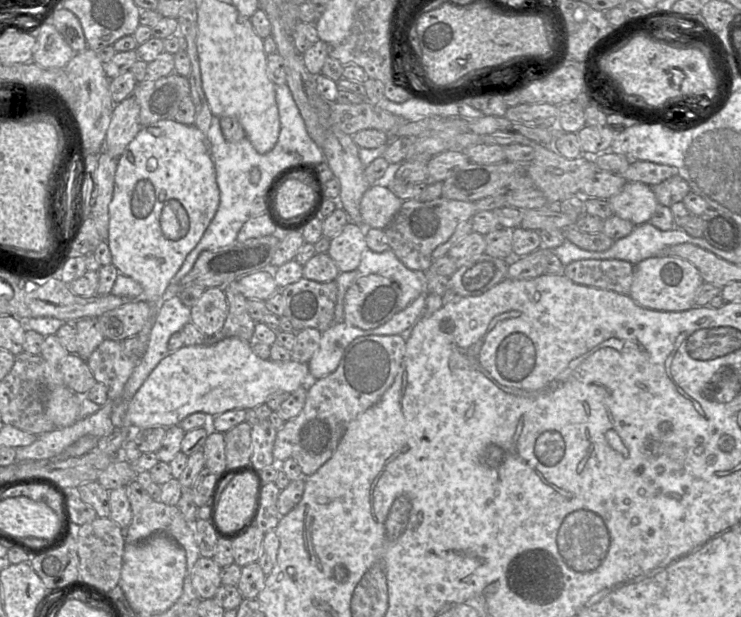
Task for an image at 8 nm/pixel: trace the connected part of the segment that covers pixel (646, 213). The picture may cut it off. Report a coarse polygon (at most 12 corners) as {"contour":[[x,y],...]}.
{"contour":[[627,182],[608,201],[614,215],[649,222],[659,205],[652,186]]}

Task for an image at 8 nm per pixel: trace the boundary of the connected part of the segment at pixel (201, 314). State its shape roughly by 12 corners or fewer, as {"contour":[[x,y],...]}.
{"contour":[[223,288],[205,289],[191,309],[191,322],[207,337],[228,315]]}

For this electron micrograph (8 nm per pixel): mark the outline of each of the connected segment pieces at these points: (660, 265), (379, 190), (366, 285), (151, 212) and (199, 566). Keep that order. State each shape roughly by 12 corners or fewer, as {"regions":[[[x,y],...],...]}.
{"regions":[[[688,260],[634,265],[629,296],[659,311],[694,308],[704,283]],[[371,185],[360,201],[362,227],[385,229],[403,200]],[[378,274],[355,280],[344,322],[377,328],[399,310],[401,289]],[[163,119],[117,159],[107,243],[155,308],[220,200],[207,138]],[[199,557],[190,578],[199,597],[214,598],[221,567]]]}

